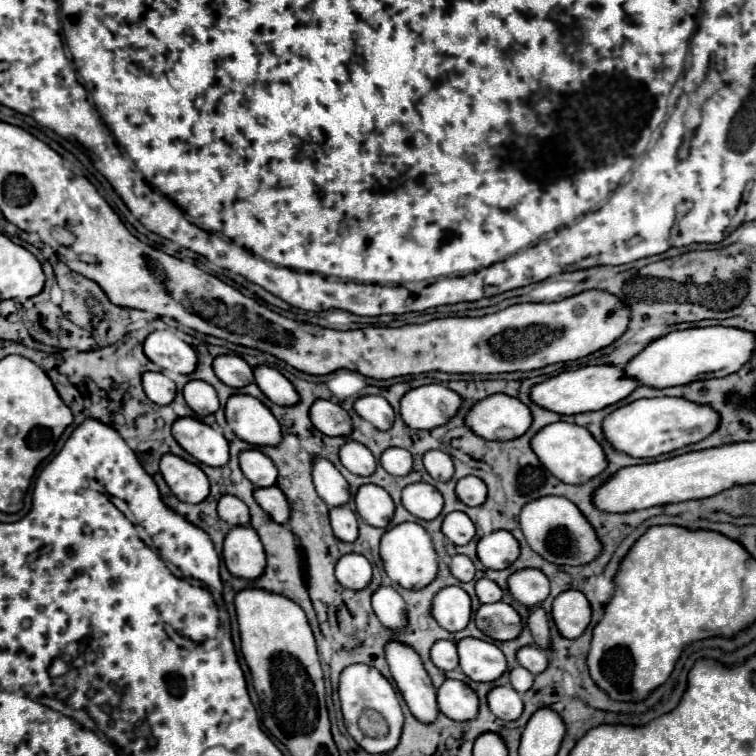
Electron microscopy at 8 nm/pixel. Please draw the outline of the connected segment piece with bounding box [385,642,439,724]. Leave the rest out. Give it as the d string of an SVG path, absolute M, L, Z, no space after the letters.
M389 642L385 650L391 674L411 714L423 724L435 722L439 714L437 690L431 684L431 678L425 672L417 652L409 650L409 646L401 646L401 642Z

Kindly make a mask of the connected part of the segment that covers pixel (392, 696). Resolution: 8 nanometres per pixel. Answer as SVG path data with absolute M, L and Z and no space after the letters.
M353 664L345 668L339 682L339 698L347 732L365 752L389 754L397 748L403 730L403 712L393 686L377 668L365 664Z

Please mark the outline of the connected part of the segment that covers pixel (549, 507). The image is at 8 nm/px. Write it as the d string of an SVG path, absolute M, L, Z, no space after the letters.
M543 496L525 504L521 510L521 530L525 534L527 544L541 558L557 566L583 566L593 562L603 552L603 544L599 542L595 528L567 498Z

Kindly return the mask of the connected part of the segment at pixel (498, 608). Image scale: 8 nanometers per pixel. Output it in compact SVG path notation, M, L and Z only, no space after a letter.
M505 602L481 604L475 614L475 624L493 640L513 640L521 634L523 622L517 610Z

